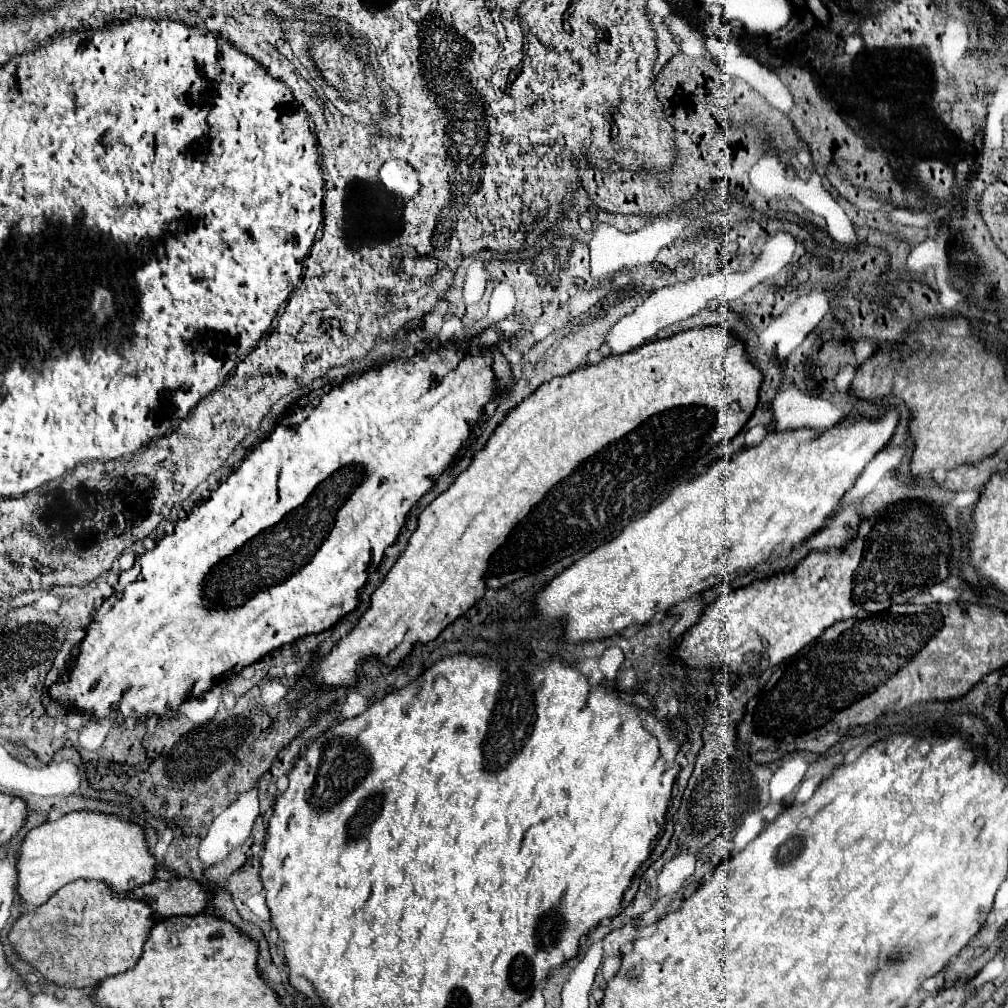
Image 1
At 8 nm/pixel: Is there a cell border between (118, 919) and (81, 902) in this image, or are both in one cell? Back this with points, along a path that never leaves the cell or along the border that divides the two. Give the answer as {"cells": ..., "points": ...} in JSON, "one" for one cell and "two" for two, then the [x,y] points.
{"cells":"one","points":[[97,898],[90,890]]}

